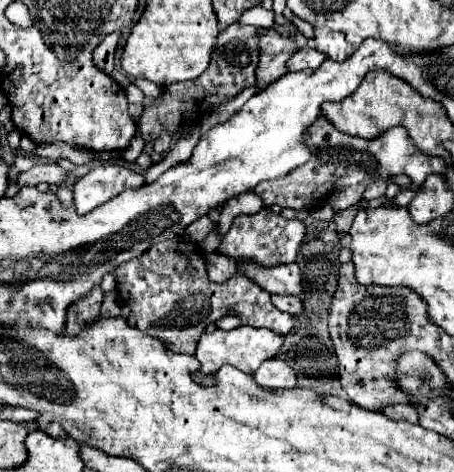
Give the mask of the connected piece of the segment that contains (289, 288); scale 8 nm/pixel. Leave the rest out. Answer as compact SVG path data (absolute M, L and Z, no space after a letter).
M244 263L244 265L240 265L240 271L272 295L304 297L304 293L306 293L302 287L302 275L300 275L300 269L296 263L280 265L280 267L272 267L272 269L264 269L254 263L248 263L248 265Z

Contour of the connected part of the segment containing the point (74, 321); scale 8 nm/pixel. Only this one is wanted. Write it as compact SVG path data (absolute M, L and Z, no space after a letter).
M96 287L88 293L88 297L84 297L74 307L70 307L68 323L66 323L66 335L68 337L78 335L78 329L82 329L82 325L90 325L90 321L94 321L94 317L98 317L102 297L104 295L102 295L100 287Z

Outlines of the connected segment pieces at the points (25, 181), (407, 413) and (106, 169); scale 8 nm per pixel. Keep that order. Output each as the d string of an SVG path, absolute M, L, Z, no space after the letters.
M38 161L34 169L28 169L24 173L16 175L16 183L20 187L26 185L38 185L38 183L48 183L48 185L60 185L64 179L64 169L58 167L54 161Z
M384 405L380 409L380 413L384 413L390 419L406 419L410 423L416 423L418 421L416 409L408 409L408 405Z
M106 163L98 165L80 177L74 185L74 203L80 215L90 213L98 205L110 201L126 189L138 189L146 183L142 173L136 173L128 167Z

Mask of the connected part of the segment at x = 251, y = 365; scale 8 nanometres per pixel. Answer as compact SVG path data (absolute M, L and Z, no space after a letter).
M236 327L232 331L216 329L214 333L206 333L200 337L196 359L202 363L202 373L206 377L210 377L210 373L218 373L218 369L226 363L240 369L242 373L252 375L262 361L274 359L280 347L282 347L282 337L274 335L270 329L254 329L254 327Z

